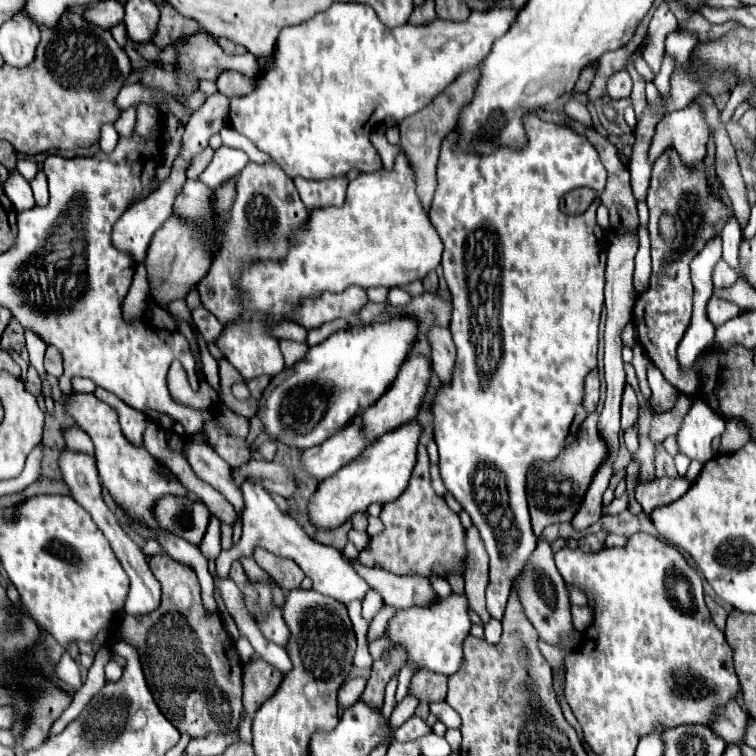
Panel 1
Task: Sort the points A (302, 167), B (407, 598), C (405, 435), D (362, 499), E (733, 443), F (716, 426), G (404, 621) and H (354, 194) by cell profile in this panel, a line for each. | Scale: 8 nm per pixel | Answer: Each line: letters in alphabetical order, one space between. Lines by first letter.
A
B
C D
E
F
G
H

